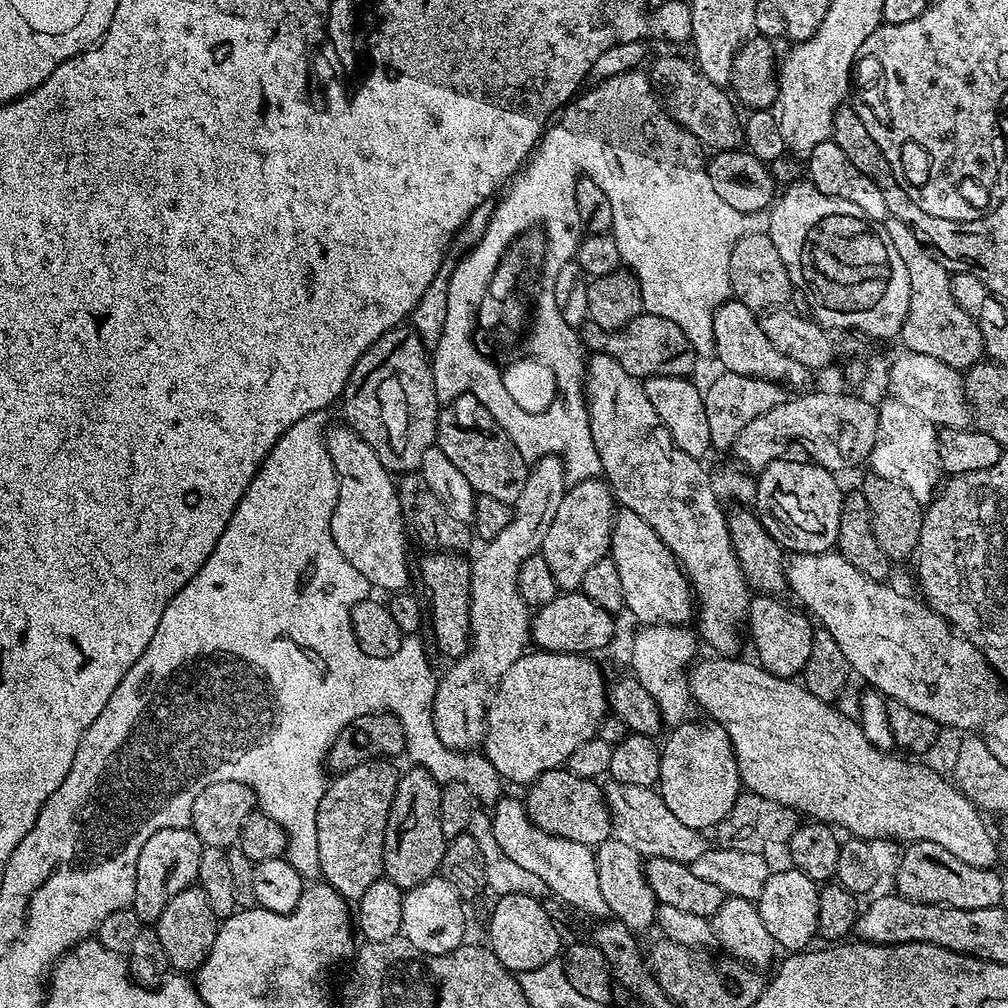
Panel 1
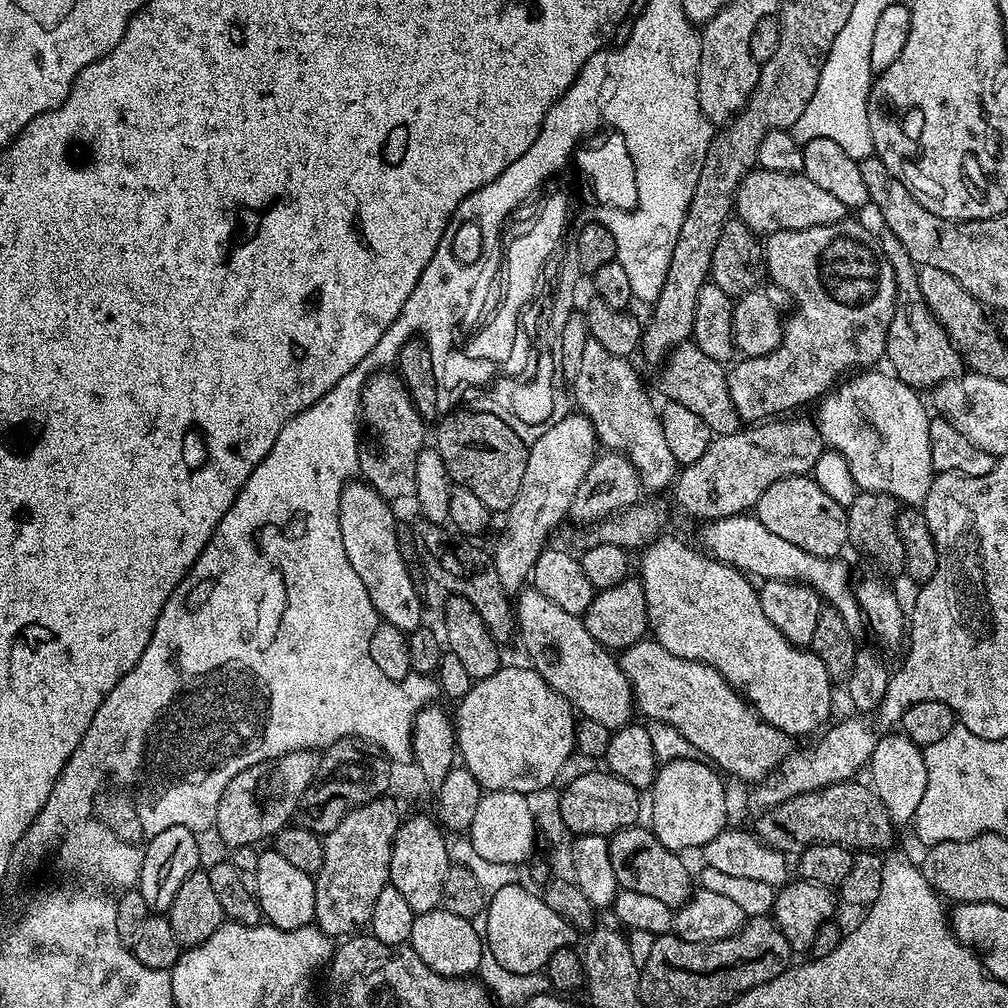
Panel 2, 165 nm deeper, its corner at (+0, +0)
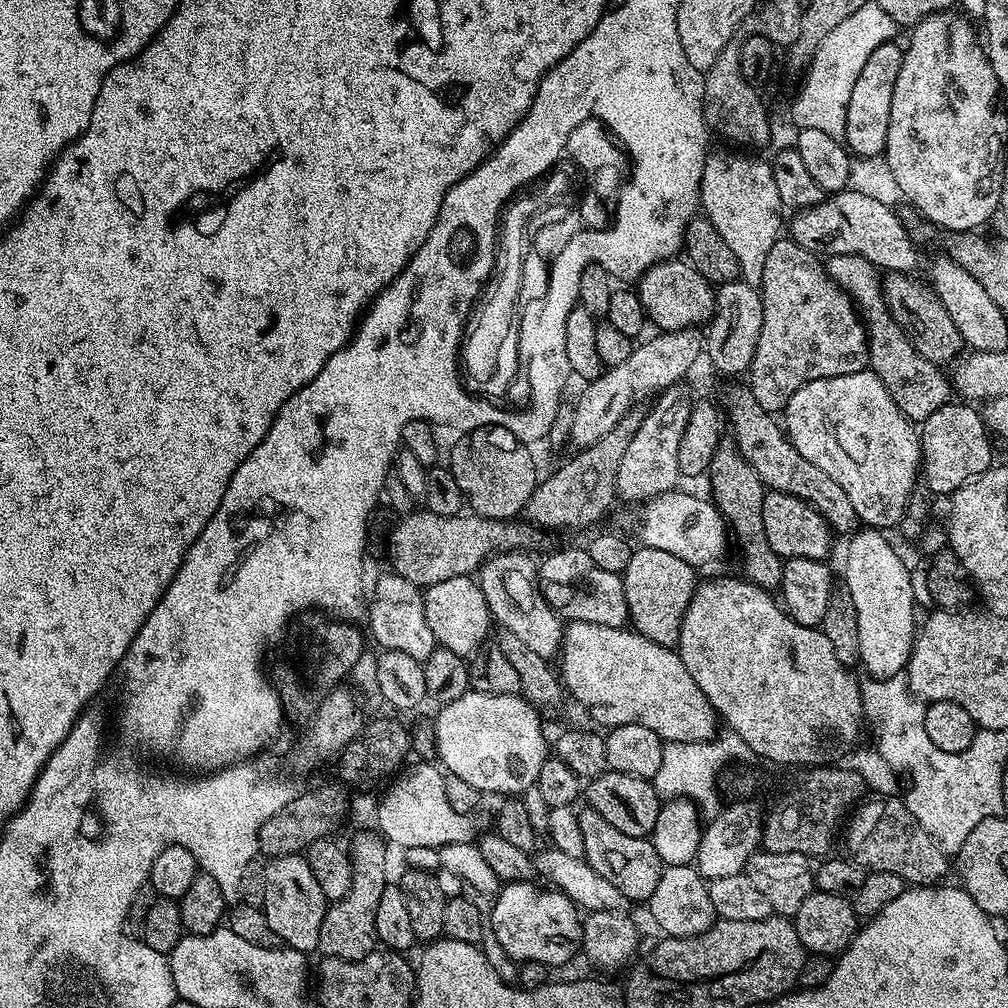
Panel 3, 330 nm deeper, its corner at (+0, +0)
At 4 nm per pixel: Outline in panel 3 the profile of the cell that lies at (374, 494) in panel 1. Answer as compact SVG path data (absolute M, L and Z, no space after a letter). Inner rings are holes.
M391 570L385 572L385 576L378 577L376 585L373 588L371 585L370 588L370 603L366 608L366 621L368 620L369 628L367 631L370 636L370 631L372 631L372 636L380 643L381 649L402 650L402 654L410 654L410 658L423 662L430 658L432 652L438 647L434 633L430 630L429 623L426 622L423 610L424 592L416 585L406 582L406 578L402 578L397 572Z

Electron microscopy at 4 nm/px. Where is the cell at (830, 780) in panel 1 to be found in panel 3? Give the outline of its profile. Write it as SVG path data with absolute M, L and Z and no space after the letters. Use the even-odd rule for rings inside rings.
M571 621L562 632L559 660L558 675L567 695L571 699L573 696L598 723L605 724L605 729L611 730L627 724L646 726L646 730L654 730L654 734L658 734L661 740L669 744L711 740L718 731L716 711L706 694L698 690L698 682L690 678L686 666L682 666L679 651L658 646L658 642L650 642L650 638L635 630Z

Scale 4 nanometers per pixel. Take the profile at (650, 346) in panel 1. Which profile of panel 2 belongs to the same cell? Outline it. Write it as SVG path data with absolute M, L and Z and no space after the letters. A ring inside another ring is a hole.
M687 340L675 349L661 369L660 386L671 403L681 404L701 417L713 435L725 436L739 431L742 421L730 398L727 371L714 358L702 353L693 341Z

